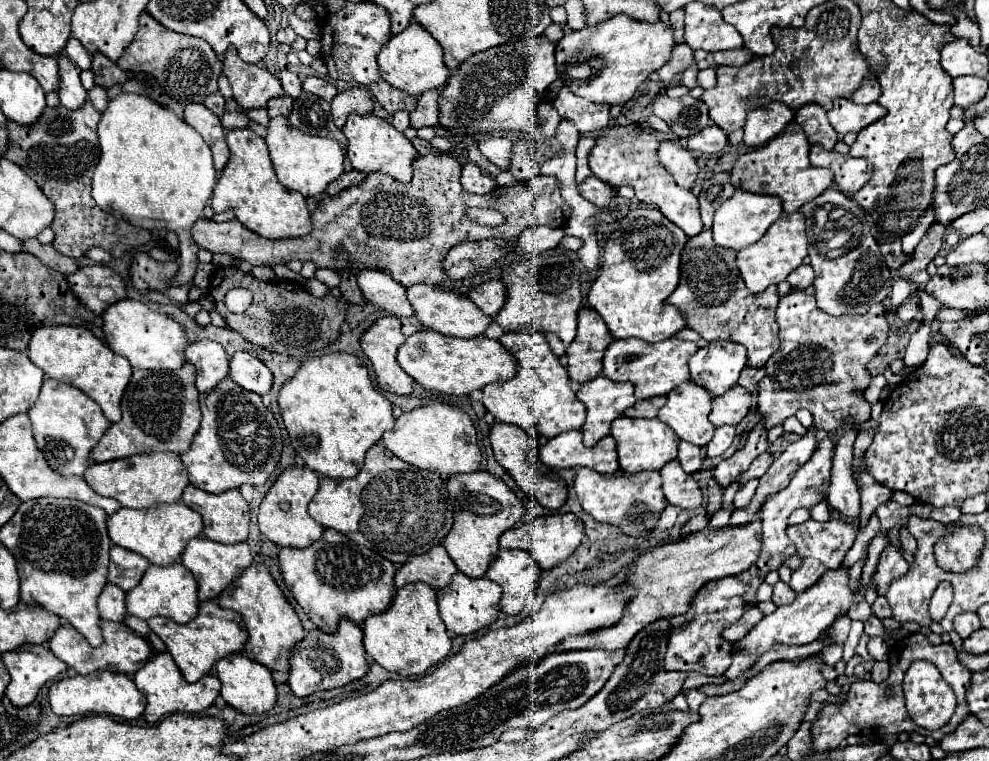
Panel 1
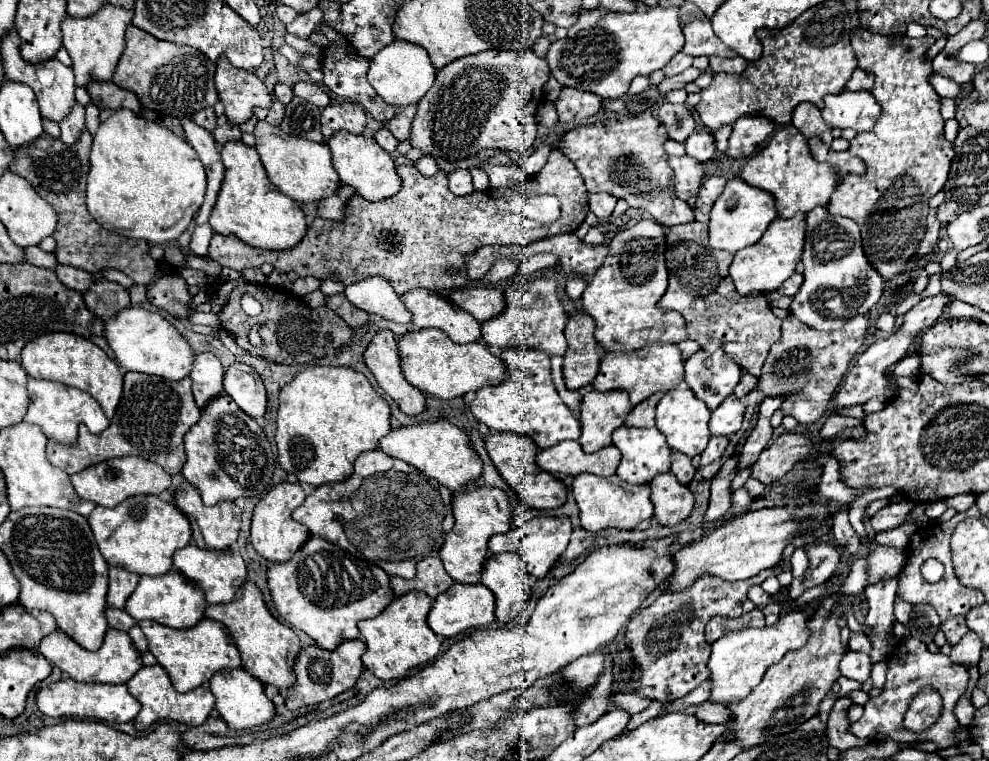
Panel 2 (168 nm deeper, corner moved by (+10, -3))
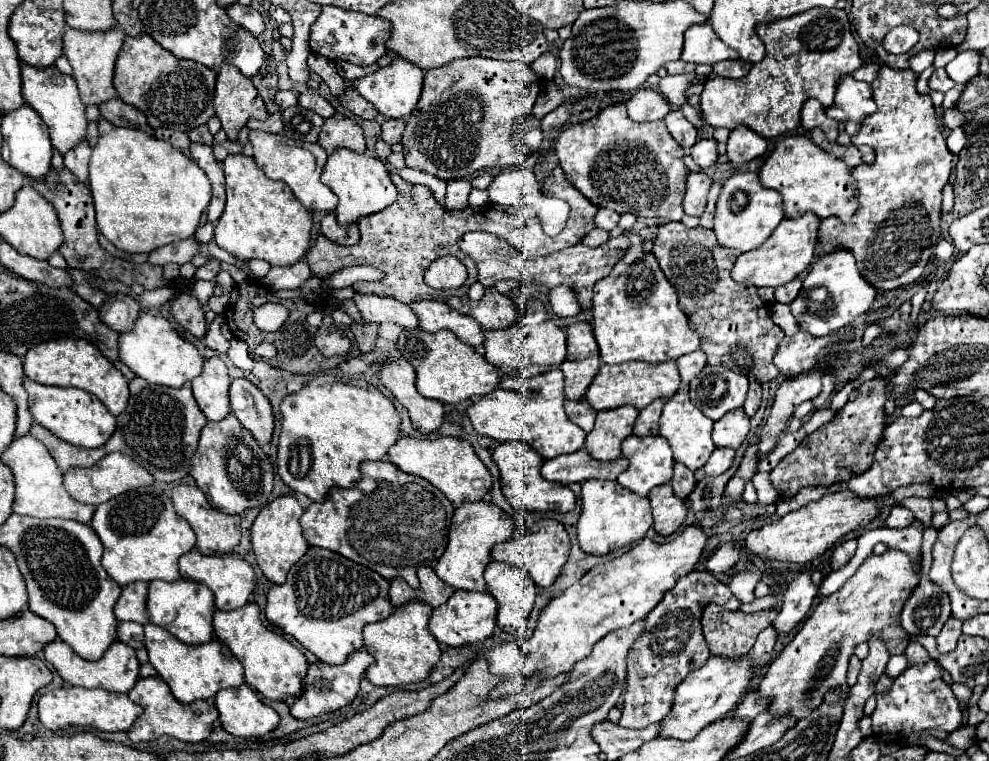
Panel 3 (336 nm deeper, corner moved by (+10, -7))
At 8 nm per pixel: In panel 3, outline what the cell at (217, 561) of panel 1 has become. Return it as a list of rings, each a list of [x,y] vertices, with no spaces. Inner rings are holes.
[[[196,550],[184,554],[180,558],[180,576],[206,584],[212,594],[218,610],[236,610],[248,602],[250,592],[254,590],[254,570],[252,566],[240,558],[238,554],[222,554],[222,556],[204,556]]]

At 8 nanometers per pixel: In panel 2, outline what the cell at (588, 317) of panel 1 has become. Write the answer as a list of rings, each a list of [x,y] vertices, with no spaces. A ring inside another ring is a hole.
[[[574,314],[566,324],[568,350],[564,354],[564,382],[568,390],[590,386],[600,366],[600,348],[594,340],[594,320],[588,314]]]

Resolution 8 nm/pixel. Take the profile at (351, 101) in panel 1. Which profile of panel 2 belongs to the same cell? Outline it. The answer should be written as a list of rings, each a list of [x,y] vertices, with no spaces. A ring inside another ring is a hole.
[[[354,102],[330,104],[322,110],[322,136],[330,140],[334,132],[348,130],[350,134],[362,134],[366,128],[366,114]]]

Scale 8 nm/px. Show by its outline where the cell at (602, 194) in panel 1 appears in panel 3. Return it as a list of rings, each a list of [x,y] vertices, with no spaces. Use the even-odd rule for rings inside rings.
[[[600,208],[598,210],[598,214],[594,216],[594,224],[598,226],[598,228],[602,228],[602,230],[612,230],[612,228],[616,228],[618,226],[618,218],[620,218],[620,214],[618,212],[614,212],[614,210],[608,210],[608,208]]]

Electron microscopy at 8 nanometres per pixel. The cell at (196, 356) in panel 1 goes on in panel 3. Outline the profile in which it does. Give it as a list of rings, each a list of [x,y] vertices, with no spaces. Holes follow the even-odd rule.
[[[208,358],[200,376],[192,380],[194,398],[208,420],[222,420],[228,412],[228,368],[222,358]]]

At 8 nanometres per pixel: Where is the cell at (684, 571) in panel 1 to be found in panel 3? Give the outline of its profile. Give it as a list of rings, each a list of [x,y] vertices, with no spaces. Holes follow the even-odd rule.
[[[852,492],[828,494],[818,502],[806,504],[806,508],[790,512],[772,524],[766,524],[758,530],[748,532],[746,550],[754,556],[760,556],[772,562],[804,564],[818,558],[824,550],[828,550],[834,542],[838,542],[846,532],[858,528],[860,524],[868,524],[872,518],[876,518],[876,514],[878,514],[876,500],[858,498]]]

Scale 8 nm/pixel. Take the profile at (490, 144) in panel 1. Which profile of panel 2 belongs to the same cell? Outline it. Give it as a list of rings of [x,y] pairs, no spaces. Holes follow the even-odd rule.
[[[486,164],[484,172],[490,178],[490,188],[498,188],[498,190],[514,188],[514,186],[520,186],[528,180],[528,176],[520,164],[510,164],[510,166]]]

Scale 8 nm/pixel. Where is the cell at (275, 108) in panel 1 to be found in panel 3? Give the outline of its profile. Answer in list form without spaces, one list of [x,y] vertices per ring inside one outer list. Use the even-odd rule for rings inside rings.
[[[274,112],[270,114],[266,120],[250,120],[246,124],[250,130],[264,130],[264,132],[270,132],[270,134],[278,134],[282,132],[282,114],[280,112]]]

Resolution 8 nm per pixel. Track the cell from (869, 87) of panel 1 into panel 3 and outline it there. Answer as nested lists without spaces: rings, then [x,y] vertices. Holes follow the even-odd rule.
[[[868,62],[868,64],[864,64],[862,68],[858,68],[858,70],[852,74],[852,78],[870,84],[870,82],[876,78],[876,74],[878,74],[878,64],[876,64],[876,62]]]

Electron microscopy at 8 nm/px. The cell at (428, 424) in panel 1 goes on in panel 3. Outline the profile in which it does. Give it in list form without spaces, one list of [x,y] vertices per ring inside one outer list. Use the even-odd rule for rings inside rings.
[[[402,436],[396,440],[394,446],[390,446],[388,458],[400,470],[428,480],[432,486],[442,490],[444,496],[456,506],[464,502],[482,500],[484,494],[492,488],[492,478],[488,468],[480,462],[480,458],[476,456],[468,440],[460,440],[452,436],[442,436],[436,440],[418,440],[418,438]]]

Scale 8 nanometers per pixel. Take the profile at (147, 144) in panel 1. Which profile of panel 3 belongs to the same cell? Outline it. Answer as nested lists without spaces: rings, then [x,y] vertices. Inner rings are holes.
[[[112,128],[98,138],[89,162],[88,182],[98,230],[116,248],[132,254],[190,238],[212,198],[210,180],[192,158],[138,128]]]

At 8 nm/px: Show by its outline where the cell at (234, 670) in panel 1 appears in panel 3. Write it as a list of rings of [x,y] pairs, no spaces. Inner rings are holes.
[[[248,684],[224,688],[214,700],[220,712],[222,728],[232,736],[262,736],[274,730],[280,722],[276,710],[264,704]]]

